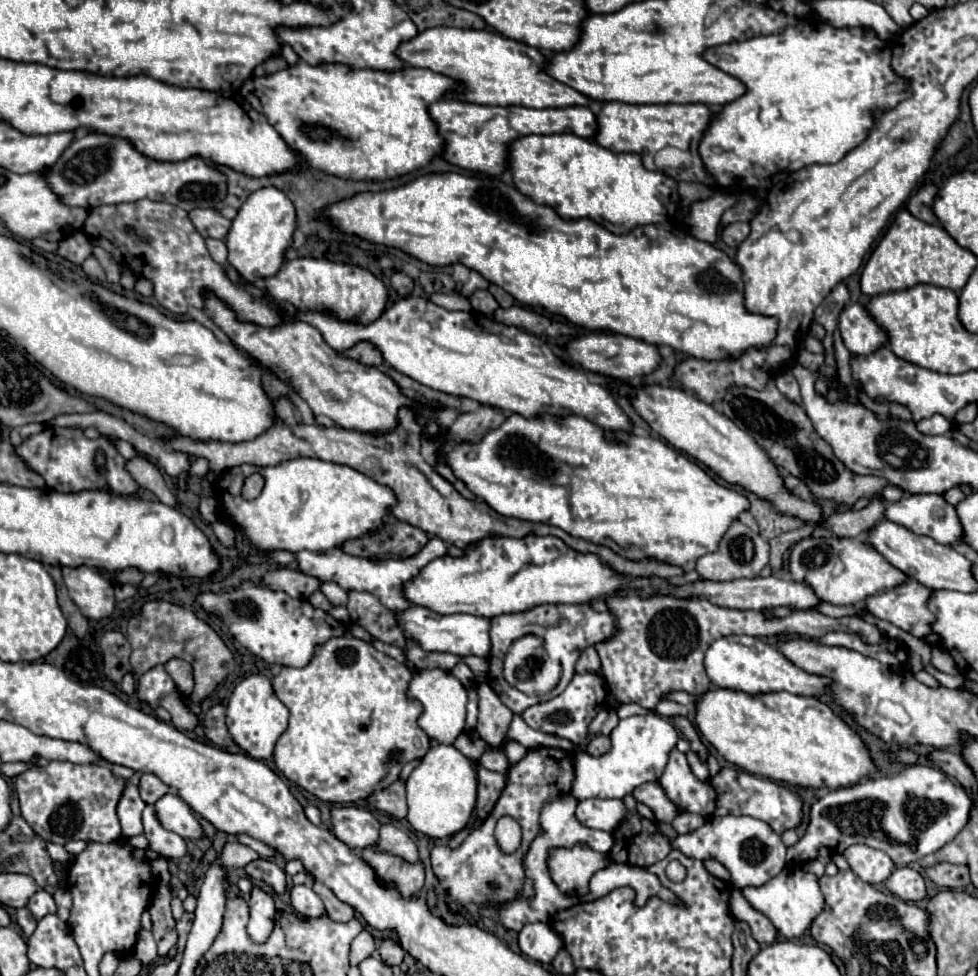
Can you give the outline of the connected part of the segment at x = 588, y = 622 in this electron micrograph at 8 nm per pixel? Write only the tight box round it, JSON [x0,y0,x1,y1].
[488,604,618,714]

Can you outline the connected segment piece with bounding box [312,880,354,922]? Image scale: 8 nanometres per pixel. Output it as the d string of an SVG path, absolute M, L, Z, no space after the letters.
M314 880L312 890L314 890L314 892L320 896L320 900L324 902L326 914L330 914L330 918L334 918L336 922L348 922L350 918L354 918L354 908L348 906L348 904L344 904L342 900L338 900L338 898L334 896L334 892L332 892L328 886L324 886L322 882Z

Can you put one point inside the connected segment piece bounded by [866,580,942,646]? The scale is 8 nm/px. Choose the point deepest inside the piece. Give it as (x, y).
(906, 606)

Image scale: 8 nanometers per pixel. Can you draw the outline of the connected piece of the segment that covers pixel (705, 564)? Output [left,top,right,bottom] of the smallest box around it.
[696,520,770,580]

